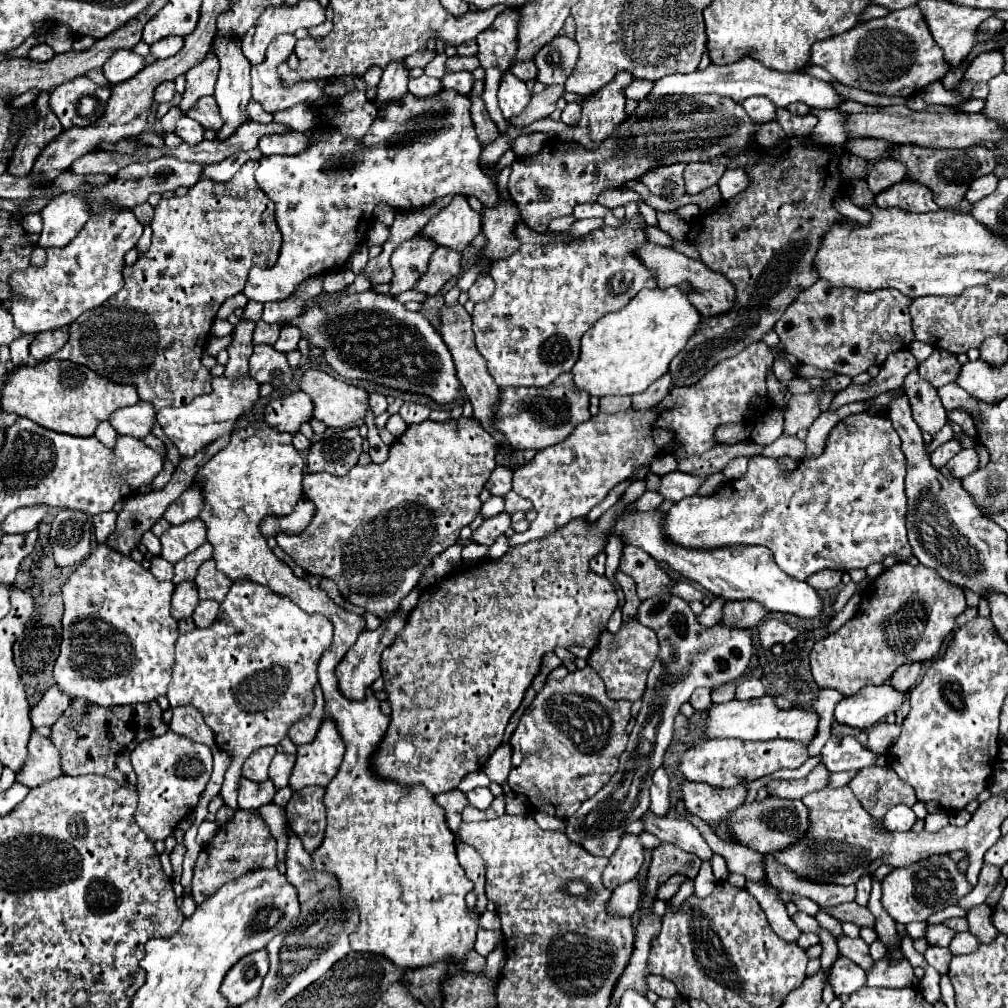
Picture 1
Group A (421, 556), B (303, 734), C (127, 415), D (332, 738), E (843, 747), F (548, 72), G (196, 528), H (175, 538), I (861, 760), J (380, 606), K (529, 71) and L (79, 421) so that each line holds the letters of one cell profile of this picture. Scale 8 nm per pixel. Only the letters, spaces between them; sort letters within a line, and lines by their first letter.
A J
B
C
D
E I
F
G H
K
L

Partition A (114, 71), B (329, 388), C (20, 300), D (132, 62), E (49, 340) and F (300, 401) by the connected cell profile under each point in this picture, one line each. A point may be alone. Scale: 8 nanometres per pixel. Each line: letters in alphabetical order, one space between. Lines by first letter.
A D
B
C
E
F

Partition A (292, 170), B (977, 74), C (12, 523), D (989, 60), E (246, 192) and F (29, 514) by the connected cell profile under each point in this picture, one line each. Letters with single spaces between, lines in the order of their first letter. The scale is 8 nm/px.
A
B D
C F
E

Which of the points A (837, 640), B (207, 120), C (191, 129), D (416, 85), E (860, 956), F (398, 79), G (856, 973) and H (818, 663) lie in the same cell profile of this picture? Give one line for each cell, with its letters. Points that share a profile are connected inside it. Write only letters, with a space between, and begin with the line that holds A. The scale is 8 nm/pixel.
A H
B
C
D
E
F
G

